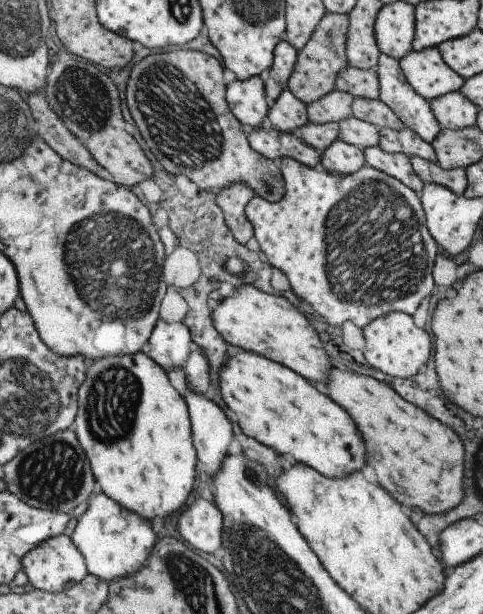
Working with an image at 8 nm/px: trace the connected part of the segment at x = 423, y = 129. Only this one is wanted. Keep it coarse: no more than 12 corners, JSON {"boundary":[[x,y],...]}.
{"boundary":[[380,53],[379,99],[431,143],[442,128],[399,61]]}

